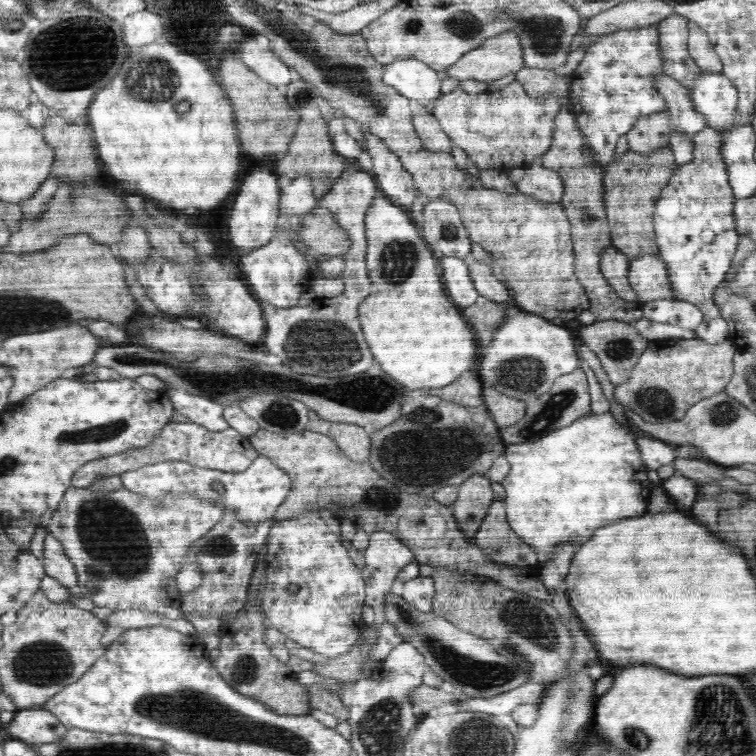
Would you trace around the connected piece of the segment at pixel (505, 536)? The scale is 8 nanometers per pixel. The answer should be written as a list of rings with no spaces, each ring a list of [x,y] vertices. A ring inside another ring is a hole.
[[[504,500],[491,502],[486,518],[475,534],[475,542],[490,561],[498,563],[529,567],[536,566],[542,557],[510,527]]]

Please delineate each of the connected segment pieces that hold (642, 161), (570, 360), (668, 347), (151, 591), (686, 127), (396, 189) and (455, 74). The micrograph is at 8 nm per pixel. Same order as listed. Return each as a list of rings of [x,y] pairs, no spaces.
[[[668,146],[646,157],[629,150],[603,168],[602,181],[605,191],[602,197],[610,225],[612,247],[630,262],[646,254],[660,256],[653,227],[653,212],[663,186],[668,184],[677,166]]]
[[[524,311],[516,317],[506,318],[505,322],[502,338],[498,338],[482,358],[480,380],[484,387],[494,387],[499,393],[526,402],[550,390],[559,377],[578,370],[579,342],[572,330]]]
[[[698,337],[675,341],[650,341],[649,348],[640,354],[630,379],[614,388],[614,397],[618,403],[642,416],[646,422],[674,422],[676,419],[681,419],[693,404],[703,398],[710,398],[713,394],[721,393],[726,388],[733,376],[733,358],[736,351],[739,349],[730,339],[720,344],[710,344]]]
[[[70,487],[63,494],[61,501],[58,503],[54,514],[51,516],[52,522],[48,532],[52,533],[60,542],[61,546],[66,553],[66,556],[70,558],[74,565],[75,572],[77,573],[77,587],[81,596],[88,597],[94,601],[96,606],[111,608],[113,612],[123,611],[126,609],[146,609],[150,612],[156,612],[162,617],[166,617],[170,620],[180,618],[183,614],[181,609],[182,595],[177,589],[176,575],[181,571],[183,560],[187,555],[187,548],[201,536],[204,536],[208,531],[221,520],[224,515],[224,509],[222,505],[218,503],[212,503],[210,500],[200,499],[200,497],[194,497],[194,495],[180,495],[174,499],[174,495],[168,495],[161,501],[156,499],[148,499],[142,497],[140,494],[136,494],[126,487],[122,487],[120,490],[97,490],[92,491],[88,487]]]
[[[664,73],[654,78],[654,85],[666,100],[666,111],[670,115],[672,131],[680,131],[693,140],[694,135],[706,127],[706,117],[694,111],[694,101],[690,97],[688,87],[682,86],[672,77],[666,77]]]
[[[372,133],[365,134],[363,146],[371,156],[375,180],[382,188],[380,194],[388,197],[395,205],[410,210],[418,192],[413,176],[403,167],[398,155]]]
[[[503,33],[463,54],[452,66],[439,74],[442,78],[450,76],[459,81],[480,80],[488,83],[506,74],[517,73],[524,67],[523,50],[518,37],[512,33]]]

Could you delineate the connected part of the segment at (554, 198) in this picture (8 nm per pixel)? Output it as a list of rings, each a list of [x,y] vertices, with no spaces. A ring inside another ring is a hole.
[[[538,161],[525,168],[525,177],[515,186],[518,191],[547,203],[560,203],[564,194],[564,181],[561,174],[554,169],[546,169]]]

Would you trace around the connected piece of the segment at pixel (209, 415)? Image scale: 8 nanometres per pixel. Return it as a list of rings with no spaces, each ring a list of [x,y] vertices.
[[[177,389],[168,390],[167,396],[171,405],[190,421],[201,424],[212,432],[220,432],[229,427],[228,421],[223,417],[225,407],[218,401]]]

